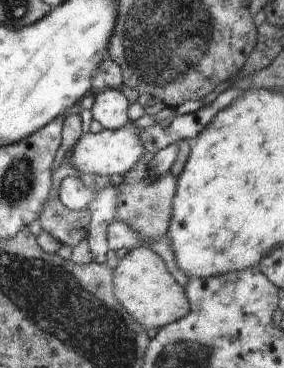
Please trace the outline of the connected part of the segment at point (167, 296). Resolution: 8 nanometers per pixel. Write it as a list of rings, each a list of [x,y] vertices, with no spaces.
[[[148,247],[131,249],[121,260],[115,273],[115,296],[123,309],[137,321],[147,327],[161,329],[183,319],[190,313],[190,302],[186,290],[179,285],[177,278],[166,268],[161,256]]]

